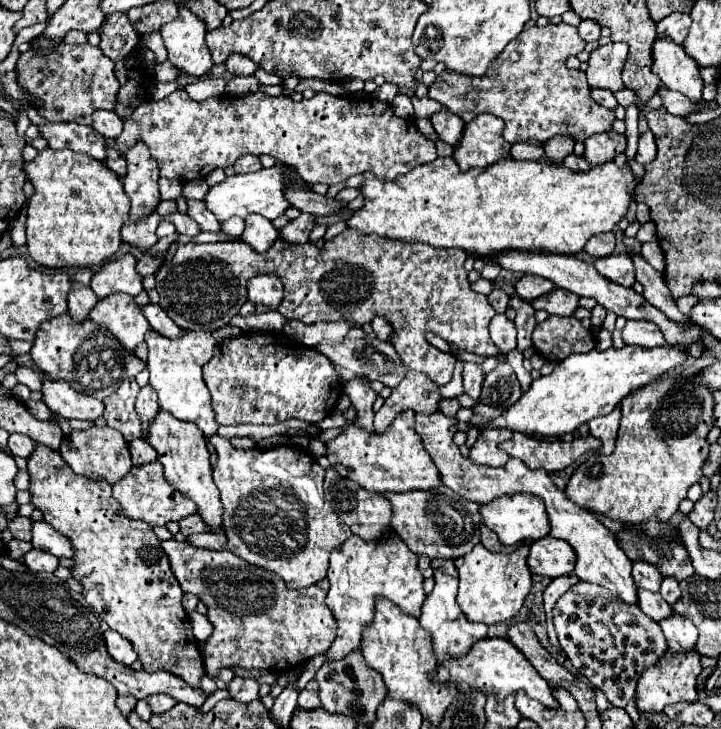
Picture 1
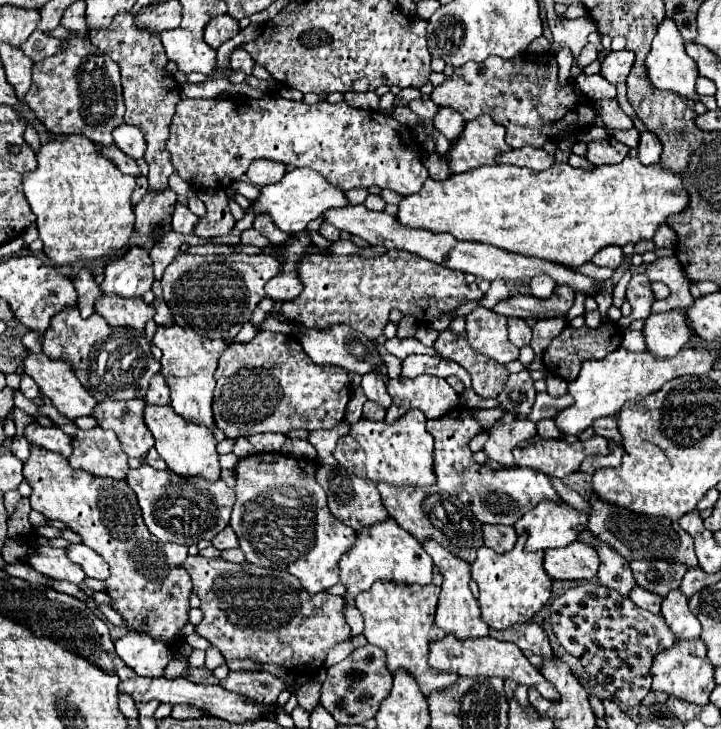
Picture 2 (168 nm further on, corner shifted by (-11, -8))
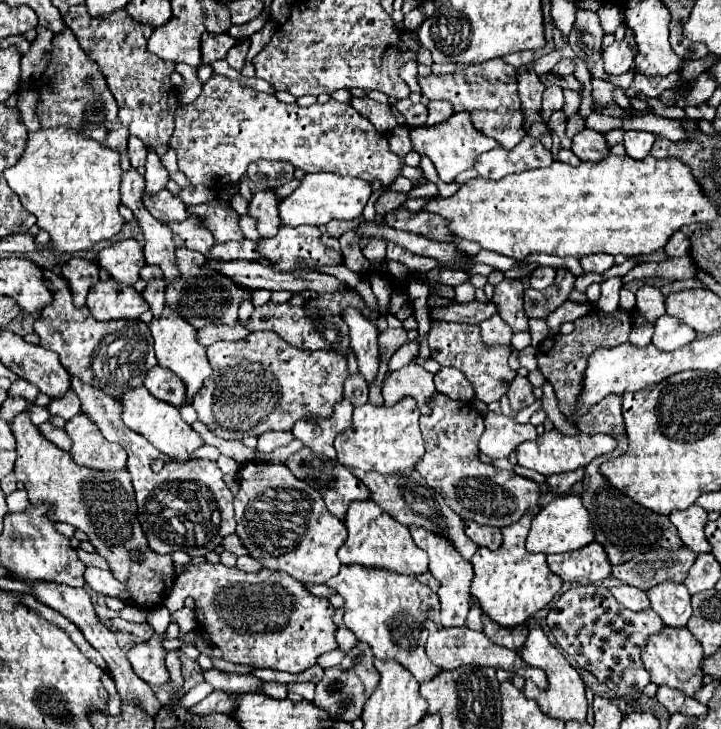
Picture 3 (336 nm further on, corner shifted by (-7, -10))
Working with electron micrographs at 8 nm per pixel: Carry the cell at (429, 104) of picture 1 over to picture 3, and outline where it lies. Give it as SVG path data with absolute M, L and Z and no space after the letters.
M403 98L397 102L397 110L405 116L409 126L423 126L427 120L427 106L423 104L413 104L409 98Z

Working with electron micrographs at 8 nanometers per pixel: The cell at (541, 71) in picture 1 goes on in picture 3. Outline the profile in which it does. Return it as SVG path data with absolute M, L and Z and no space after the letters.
M505 60L467 66L445 76L419 76L419 84L421 94L425 94L429 100L447 100L453 104L455 112L471 112L475 128L495 138L503 148L511 150L527 136L527 130L523 126L525 116L521 110L521 100L517 96L517 68L513 68Z

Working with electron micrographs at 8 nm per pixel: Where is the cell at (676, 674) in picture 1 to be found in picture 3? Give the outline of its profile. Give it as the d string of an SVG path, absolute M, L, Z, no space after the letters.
M665 626L661 634L655 634L649 638L647 648L641 654L645 670L651 674L651 682L657 686L669 686L679 692L683 692L689 698L695 698L695 694L703 688L703 648L701 642L685 628L675 630Z

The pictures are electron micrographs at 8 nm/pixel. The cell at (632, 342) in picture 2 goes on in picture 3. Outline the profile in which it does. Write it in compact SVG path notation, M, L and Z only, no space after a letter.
M647 324L647 326L635 326L631 330L631 336L629 336L629 342L637 348L643 348L651 342L651 336L653 336L653 326Z

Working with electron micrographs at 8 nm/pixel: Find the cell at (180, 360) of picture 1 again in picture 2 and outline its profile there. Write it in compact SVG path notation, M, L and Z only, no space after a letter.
M177 324L157 326L153 344L163 352L161 372L167 378L167 384L171 388L173 410L189 422L215 428L215 422L211 416L211 402L213 402L213 388L215 388L213 374L217 370L217 360L221 352L227 348L227 344L223 340L211 340L207 336L199 336L191 328L181 328Z

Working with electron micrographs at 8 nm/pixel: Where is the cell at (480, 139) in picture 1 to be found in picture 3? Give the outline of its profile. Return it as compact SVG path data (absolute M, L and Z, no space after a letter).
M463 112L463 114L455 114L451 120L439 124L439 126L419 126L411 130L411 142L413 142L413 150L419 154L425 154L431 158L431 162L437 168L437 174L443 182L453 182L457 174L471 170L475 166L475 160L479 154L493 150L499 146L499 142L495 142L493 138L481 134L479 130L475 130L473 122L471 122L471 114Z

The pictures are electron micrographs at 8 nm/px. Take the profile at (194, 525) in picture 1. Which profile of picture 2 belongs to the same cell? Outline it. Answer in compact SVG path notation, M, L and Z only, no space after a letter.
M227 526L223 532L219 532L215 538L213 538L213 546L219 548L219 550L227 550L227 548L237 548L239 542L237 542L237 536L233 532L231 526Z

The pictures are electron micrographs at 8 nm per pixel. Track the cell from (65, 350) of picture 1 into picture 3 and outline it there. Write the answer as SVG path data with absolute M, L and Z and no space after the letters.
M51 270L43 272L45 278L53 282L51 290L55 290L55 302L51 302L51 306L47 306L47 310L43 310L35 322L35 334L41 338L41 346L57 352L71 376L77 376L85 384L93 384L93 388L105 392L111 398L119 400L131 388L141 386L145 374L157 366L149 326L141 320L95 320L87 306L73 306L69 286L61 276L53 274Z

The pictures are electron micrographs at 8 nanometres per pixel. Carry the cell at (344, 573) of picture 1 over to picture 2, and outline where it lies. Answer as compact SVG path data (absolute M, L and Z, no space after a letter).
M391 516L385 522L359 530L355 544L341 556L339 568L341 582L347 586L345 600L355 600L359 592L371 588L371 584L381 578L409 584L431 584L433 578L433 560L427 556L423 546L409 532L405 532Z

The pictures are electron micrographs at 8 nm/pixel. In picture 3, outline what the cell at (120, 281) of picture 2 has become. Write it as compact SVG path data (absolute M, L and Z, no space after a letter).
M119 240L99 252L99 266L107 270L115 282L133 286L145 266L143 248L137 240Z

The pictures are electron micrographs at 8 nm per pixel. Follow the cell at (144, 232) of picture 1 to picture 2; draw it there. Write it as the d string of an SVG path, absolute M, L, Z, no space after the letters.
M165 188L163 192L147 192L135 208L135 230L139 234L151 236L161 220L171 220L175 202L177 194L171 188Z

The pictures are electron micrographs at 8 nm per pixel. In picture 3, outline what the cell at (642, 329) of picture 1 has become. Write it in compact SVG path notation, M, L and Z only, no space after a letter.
M663 314L655 322L655 332L653 332L651 344L657 346L659 350L673 352L673 350L693 342L695 338L697 338L697 334L687 324L679 322L677 318L673 318L669 314Z

